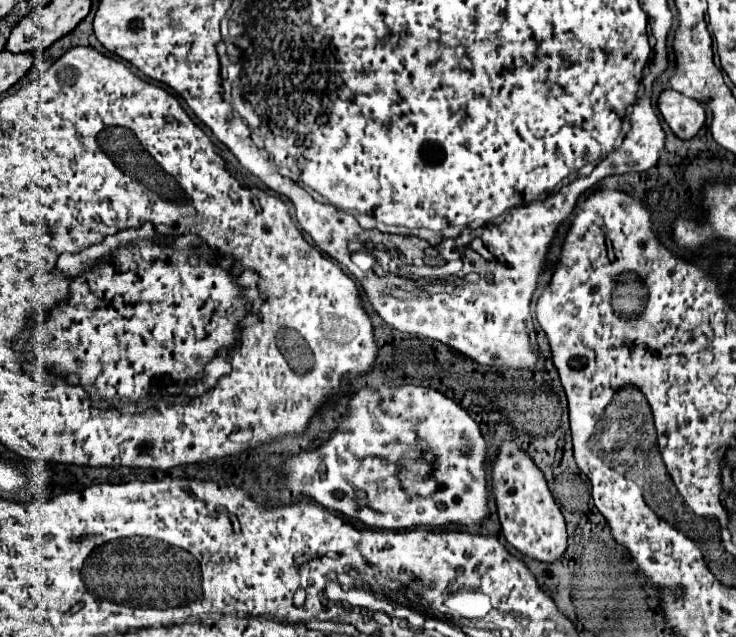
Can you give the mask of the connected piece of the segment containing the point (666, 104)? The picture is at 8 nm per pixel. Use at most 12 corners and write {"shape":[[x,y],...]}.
{"shape":[[663,90],[657,108],[669,128],[689,140],[705,122],[703,106]]}

